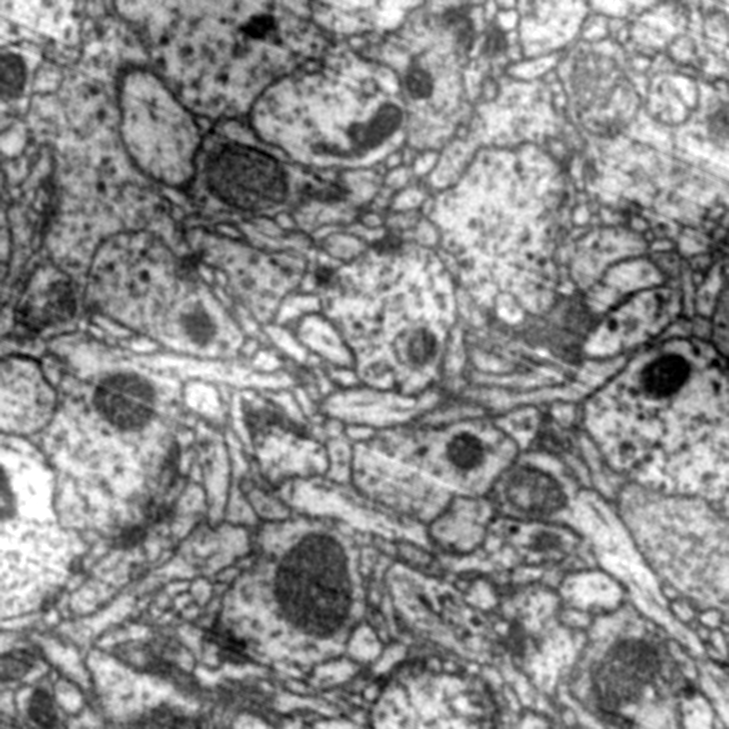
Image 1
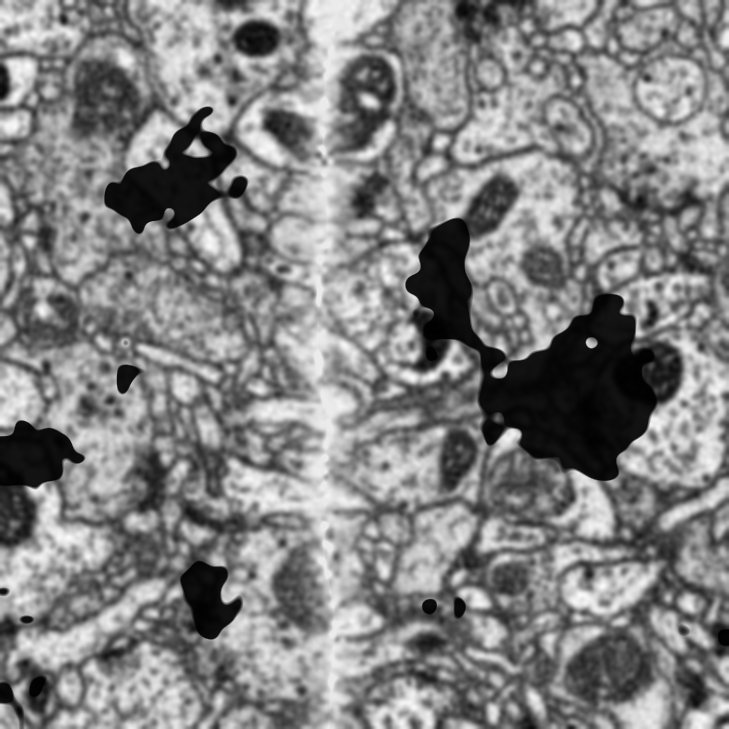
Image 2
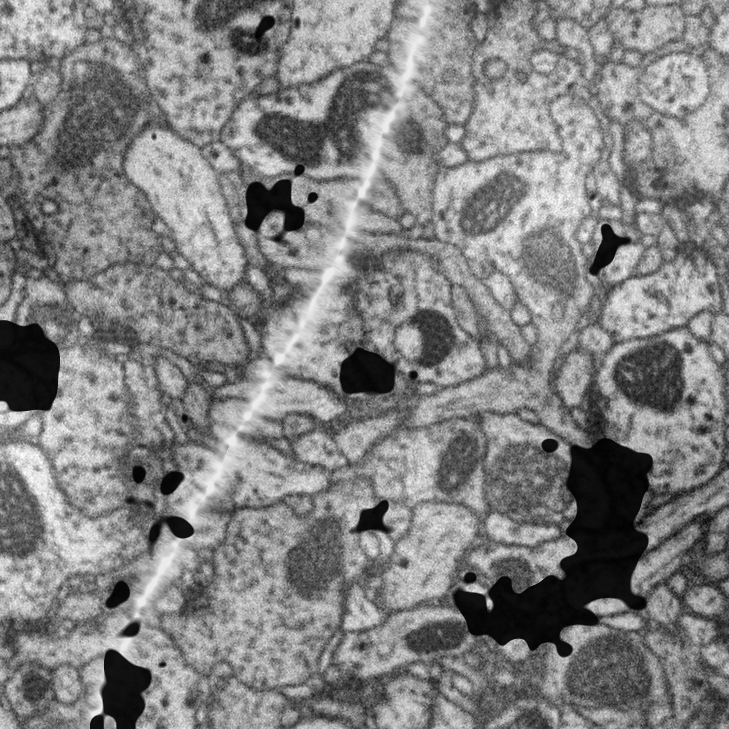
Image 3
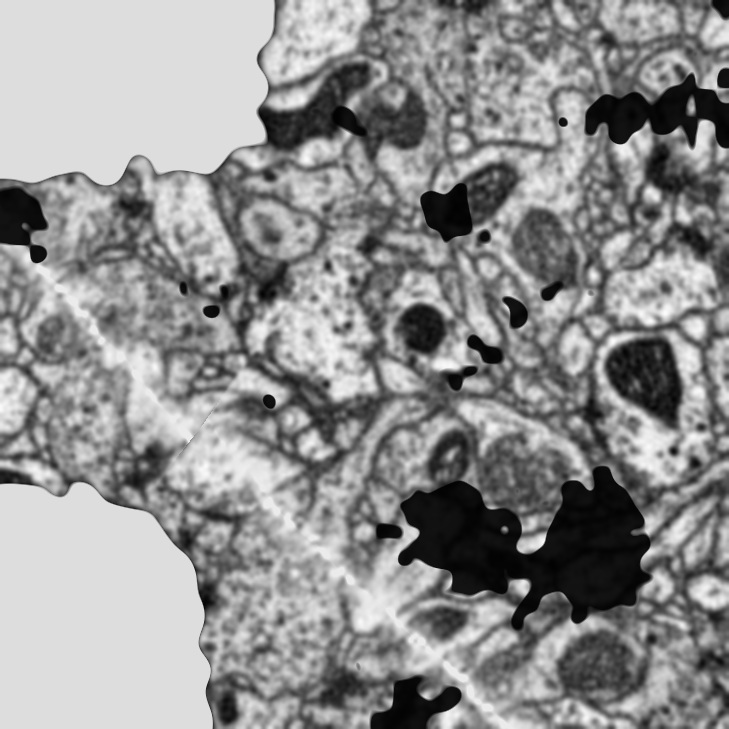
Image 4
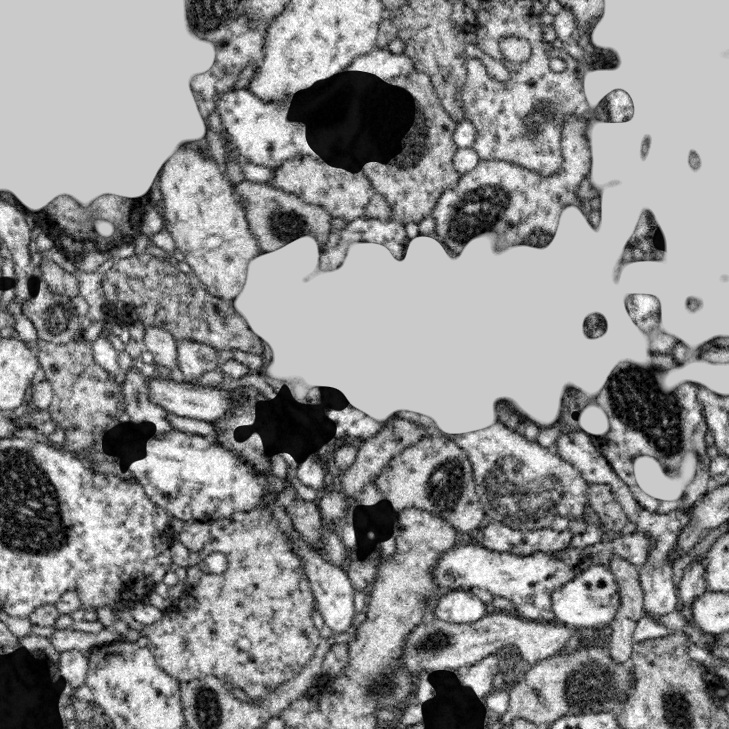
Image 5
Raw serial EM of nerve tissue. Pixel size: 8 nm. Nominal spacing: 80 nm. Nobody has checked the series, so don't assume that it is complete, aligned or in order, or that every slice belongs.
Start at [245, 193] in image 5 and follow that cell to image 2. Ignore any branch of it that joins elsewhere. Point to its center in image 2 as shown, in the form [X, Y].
[293, 238]

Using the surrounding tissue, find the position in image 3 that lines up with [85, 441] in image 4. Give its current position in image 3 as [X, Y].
[80, 432]

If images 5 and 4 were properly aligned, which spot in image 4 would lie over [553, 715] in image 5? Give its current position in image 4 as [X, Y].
[553, 695]

